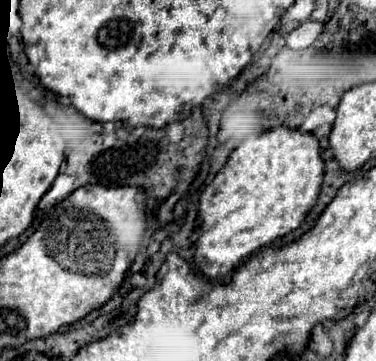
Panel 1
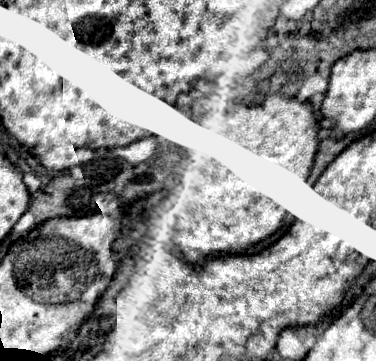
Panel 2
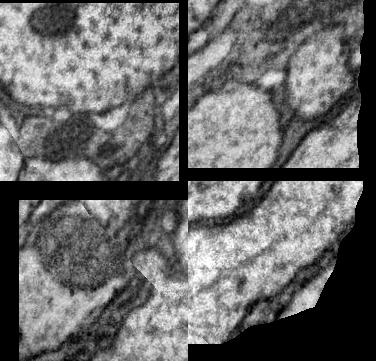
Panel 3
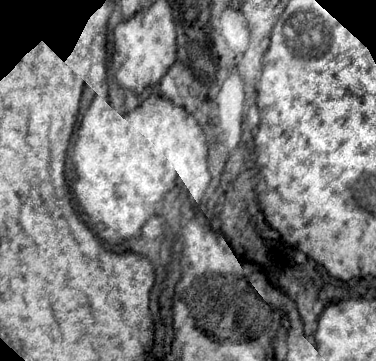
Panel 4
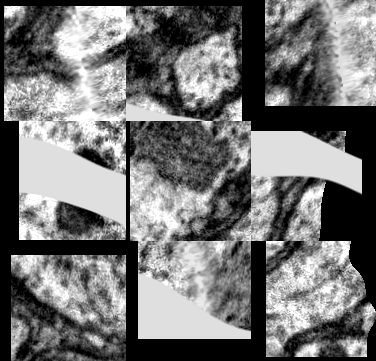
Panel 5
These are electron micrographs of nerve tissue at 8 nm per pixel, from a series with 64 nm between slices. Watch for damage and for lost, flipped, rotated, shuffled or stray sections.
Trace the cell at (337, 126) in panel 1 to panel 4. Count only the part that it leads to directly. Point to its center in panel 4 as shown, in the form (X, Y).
(144, 47)

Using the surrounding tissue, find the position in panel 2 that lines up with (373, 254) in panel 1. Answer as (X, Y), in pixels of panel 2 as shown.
(344, 255)

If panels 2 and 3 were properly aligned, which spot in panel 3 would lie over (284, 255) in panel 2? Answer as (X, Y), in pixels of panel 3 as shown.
(258, 219)

